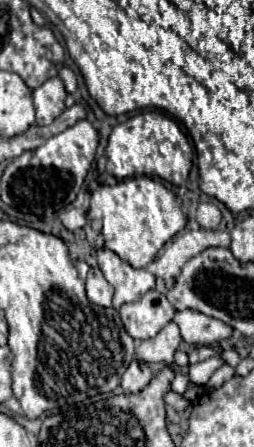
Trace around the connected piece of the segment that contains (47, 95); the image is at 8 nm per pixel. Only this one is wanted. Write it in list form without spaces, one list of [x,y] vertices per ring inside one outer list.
[[[59,76],[49,78],[49,82],[41,84],[33,90],[33,104],[37,112],[37,126],[51,124],[65,110],[65,86]]]

